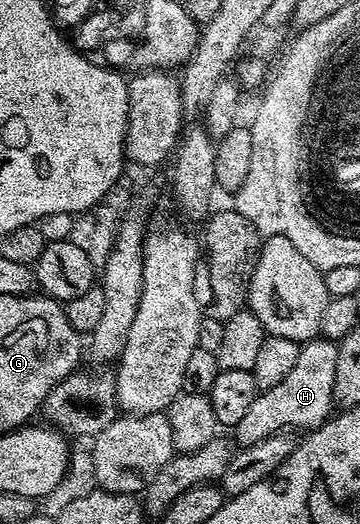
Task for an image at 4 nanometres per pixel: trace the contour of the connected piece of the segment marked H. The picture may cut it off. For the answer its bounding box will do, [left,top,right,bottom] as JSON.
[234,337,338,447]

